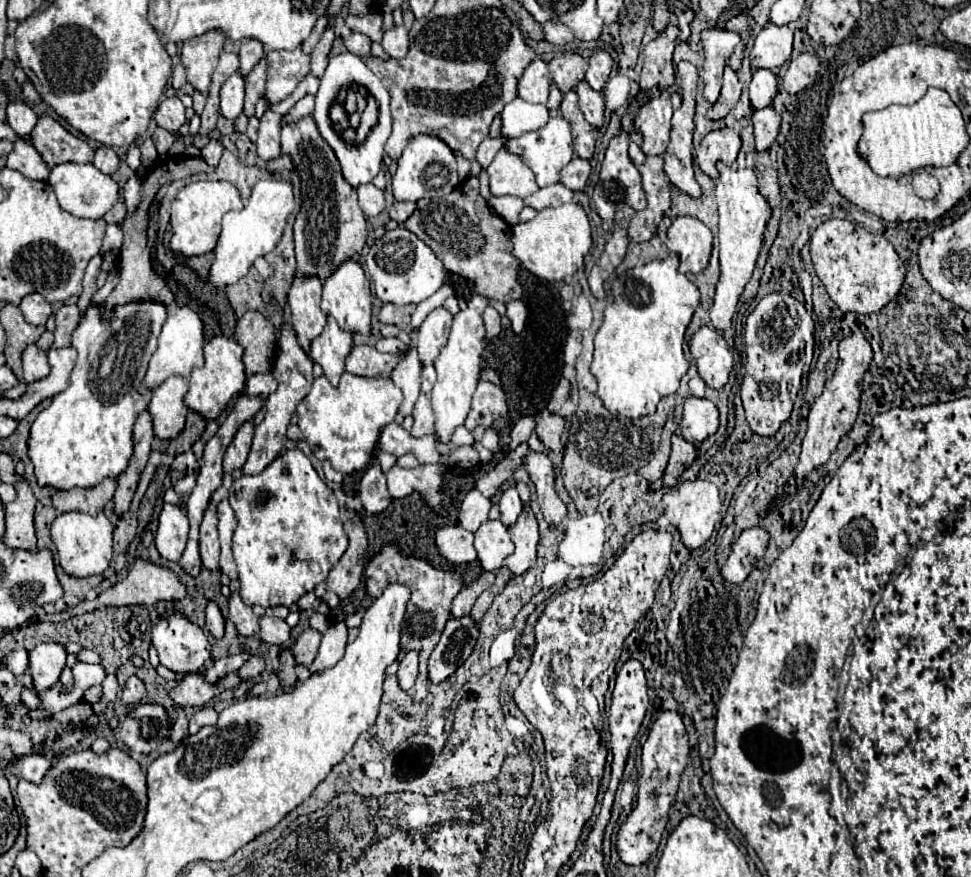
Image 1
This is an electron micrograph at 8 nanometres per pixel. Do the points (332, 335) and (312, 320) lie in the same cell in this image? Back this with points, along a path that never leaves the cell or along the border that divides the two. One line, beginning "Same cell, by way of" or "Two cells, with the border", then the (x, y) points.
Two cells, with the border (308, 353), (311, 347), (311, 342), (313, 342), (313, 340), (317, 338), (317, 336), (320, 336), (323, 333), (323, 330), (325, 329), (326, 316)

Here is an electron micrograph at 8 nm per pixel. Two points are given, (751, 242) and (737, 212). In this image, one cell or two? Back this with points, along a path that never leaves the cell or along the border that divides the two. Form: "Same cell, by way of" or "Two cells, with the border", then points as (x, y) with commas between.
Same cell, by way of (743, 227)

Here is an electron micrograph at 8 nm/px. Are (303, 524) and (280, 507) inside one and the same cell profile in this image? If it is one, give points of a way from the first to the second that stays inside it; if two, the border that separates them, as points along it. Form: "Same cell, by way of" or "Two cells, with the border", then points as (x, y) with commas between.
Same cell, by way of (298, 511)

